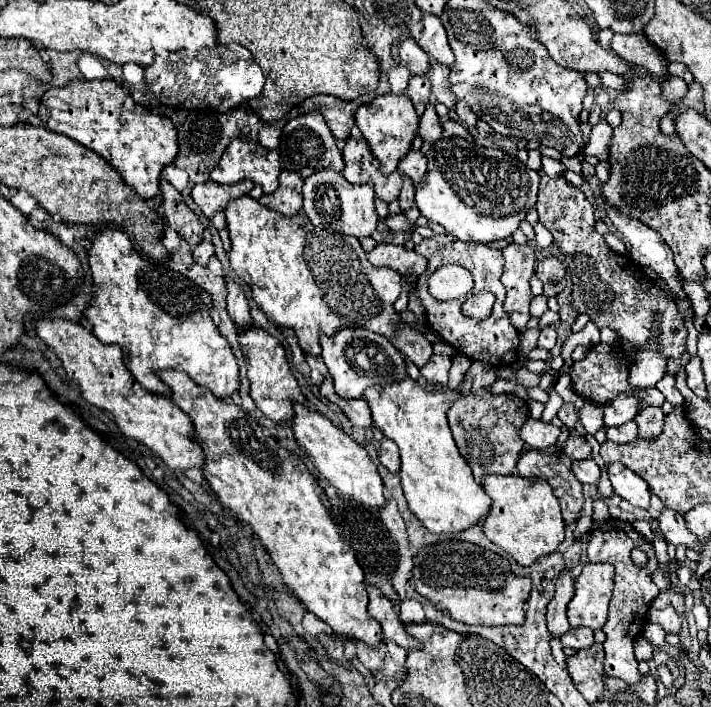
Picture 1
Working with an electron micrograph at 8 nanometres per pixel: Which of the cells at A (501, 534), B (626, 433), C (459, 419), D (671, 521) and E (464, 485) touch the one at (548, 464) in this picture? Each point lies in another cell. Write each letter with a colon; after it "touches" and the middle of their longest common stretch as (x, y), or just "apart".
A: touches (552, 492)
B: apart
C: touches (517, 460)
D: apart
E: apart

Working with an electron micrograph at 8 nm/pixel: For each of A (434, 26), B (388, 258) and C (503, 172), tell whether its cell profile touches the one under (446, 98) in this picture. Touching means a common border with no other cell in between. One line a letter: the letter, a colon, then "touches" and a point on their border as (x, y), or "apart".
A: touches (440, 62)
B: apart
C: apart

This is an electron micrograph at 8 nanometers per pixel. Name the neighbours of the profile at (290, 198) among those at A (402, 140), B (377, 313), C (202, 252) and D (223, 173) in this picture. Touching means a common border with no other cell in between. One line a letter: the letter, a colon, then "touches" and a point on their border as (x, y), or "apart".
A: apart
B: touches (276, 211)
C: apart
D: touches (277, 184)

